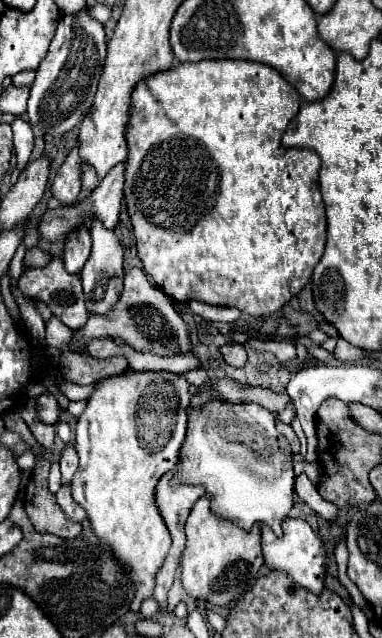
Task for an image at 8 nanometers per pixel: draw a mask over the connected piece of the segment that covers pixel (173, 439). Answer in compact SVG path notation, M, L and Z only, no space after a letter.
M161 371L139 373L129 377L113 377L99 383L83 415L77 419L75 449L79 453L79 469L71 483L73 499L77 505L81 505L87 511L93 533L111 547L115 561L123 565L125 577L135 587L131 611L139 611L141 601L153 595L155 575L161 569L171 547L171 537L167 533L167 527L163 525L163 519L155 509L153 489L159 477L169 469L173 469L179 461L179 447L185 439L189 401L191 401L189 383L183 377L167 379Z

